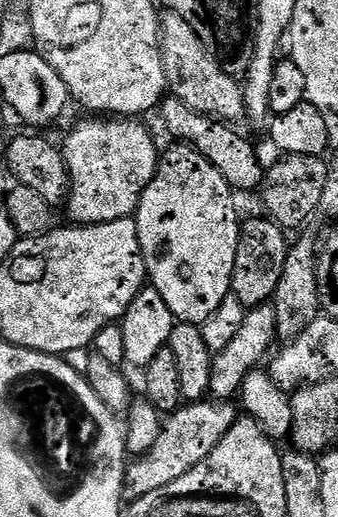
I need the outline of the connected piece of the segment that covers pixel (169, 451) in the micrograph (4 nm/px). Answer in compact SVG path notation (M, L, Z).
M194 401L167 416L161 422L161 431L154 449L135 458L124 474L125 498L130 501L140 499L182 477L200 461L210 457L214 445L218 445L218 441L222 441L225 433L236 424L238 411L232 406L228 401Z

